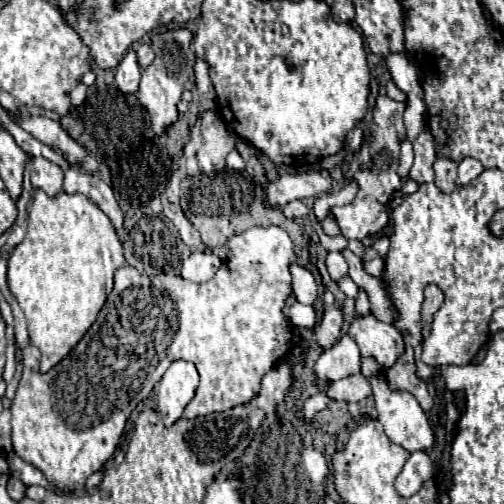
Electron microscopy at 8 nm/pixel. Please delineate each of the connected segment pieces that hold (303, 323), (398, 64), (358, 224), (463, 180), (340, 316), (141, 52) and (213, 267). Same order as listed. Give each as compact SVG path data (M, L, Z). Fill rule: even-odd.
M294 302L290 306L290 322L296 328L314 330L314 308L306 306L306 304L300 304L300 302Z
M390 52L384 56L384 62L392 74L396 86L408 96L416 96L422 90L418 68L408 60L404 52Z
M378 96L374 106L376 128L370 130L370 134L362 142L362 148L352 154L352 160L348 160L348 170L344 176L348 182L354 180L358 184L358 194L350 204L332 208L332 216L348 240L352 238L364 240L370 236L380 236L388 228L390 222L388 202L392 194L406 184L406 180L400 178L396 172L400 158L400 144L406 138L406 128L402 118L404 110L406 110L406 102L398 102L388 96Z
M464 158L464 160L458 164L456 184L458 184L458 186L464 186L464 184L472 182L482 170L484 170L484 168L482 168L482 164L480 164L476 158Z
M328 308L324 312L324 318L322 322L318 324L318 328L314 330L316 334L316 340L320 344L320 348L330 348L342 334L342 322L344 322L344 312L342 308Z
M136 44L134 46L134 52L136 52L136 58L138 58L138 66L140 68L146 68L152 64L152 58L154 58L154 52L148 44Z
M194 250L184 262L182 262L182 272L180 276L184 280L190 280L190 282L196 282L196 284L202 284L202 282L208 282L214 272L218 270L220 266L220 258L214 256L214 254L208 254L208 252L202 252L202 250Z

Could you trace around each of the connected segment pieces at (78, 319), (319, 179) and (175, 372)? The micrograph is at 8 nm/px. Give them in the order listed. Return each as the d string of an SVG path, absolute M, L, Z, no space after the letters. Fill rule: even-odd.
M36 190L28 232L8 260L8 288L26 316L30 342L42 352L40 372L48 372L80 342L106 302L100 238L92 220L94 204L84 194L48 196Z
M304 172L304 174L282 174L278 180L266 184L266 202L272 208L282 208L292 200L320 196L328 192L332 180L328 174Z
M176 360L164 372L162 380L156 386L158 412L166 426L172 426L180 416L186 404L192 400L198 386L198 372L192 362Z

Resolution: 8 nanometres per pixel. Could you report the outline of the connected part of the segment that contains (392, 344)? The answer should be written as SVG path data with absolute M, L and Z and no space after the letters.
M372 314L366 318L354 318L348 330L354 336L360 352L372 356L382 368L392 368L396 360L404 354L404 340L398 328L376 320Z

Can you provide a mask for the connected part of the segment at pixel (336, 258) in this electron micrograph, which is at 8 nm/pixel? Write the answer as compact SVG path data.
M328 252L326 256L326 268L330 272L330 278L334 282L340 282L344 276L348 276L348 264L340 252Z

